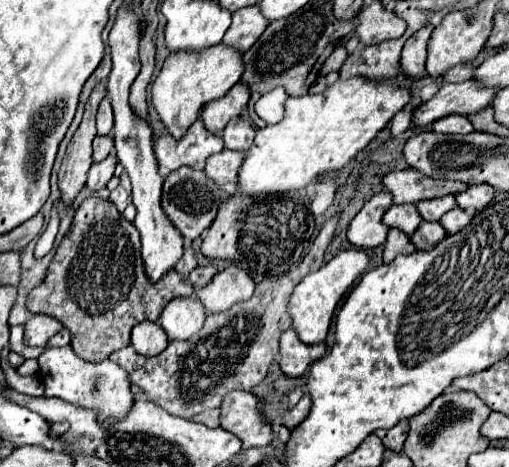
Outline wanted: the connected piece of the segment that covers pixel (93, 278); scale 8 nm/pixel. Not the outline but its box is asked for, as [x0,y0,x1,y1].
[25,198,191,362]

